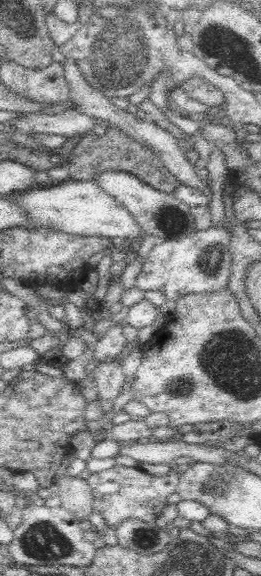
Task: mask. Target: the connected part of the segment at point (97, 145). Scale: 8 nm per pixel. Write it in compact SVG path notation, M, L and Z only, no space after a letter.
M111 126L104 131L88 133L77 144L78 147L72 150L68 162L69 179L72 181L92 181L92 176L102 170L119 170L134 174L152 188L165 193L172 193L181 184L151 148L136 142L118 128Z

